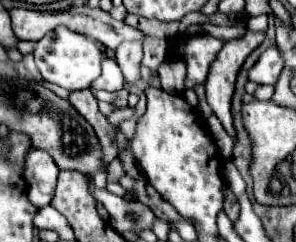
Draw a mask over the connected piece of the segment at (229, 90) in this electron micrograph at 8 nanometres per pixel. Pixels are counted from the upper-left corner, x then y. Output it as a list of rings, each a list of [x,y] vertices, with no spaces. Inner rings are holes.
[[[247,32],[239,40],[229,40],[221,48],[215,64],[211,64],[211,72],[205,82],[207,90],[207,102],[213,108],[215,116],[221,120],[223,128],[229,132],[229,136],[235,140],[237,132],[233,126],[233,116],[231,116],[231,98],[235,92],[235,82],[237,74],[247,60],[247,56],[261,46],[265,40],[265,34],[261,32]]]

